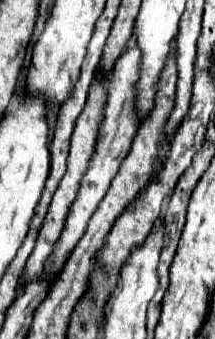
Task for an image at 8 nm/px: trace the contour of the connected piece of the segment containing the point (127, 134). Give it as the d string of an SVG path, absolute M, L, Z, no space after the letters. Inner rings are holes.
M129 46L127 52L115 62L115 68L113 68L113 74L107 82L107 102L105 102L105 110L103 110L103 120L99 124L99 136L97 136L97 142L95 142L95 152L89 160L89 166L87 166L87 172L81 180L81 186L79 186L79 192L69 208L69 218L65 218L65 226L63 226L63 232L61 232L61 238L55 242L53 246L53 254L49 254L47 262L45 262L45 268L43 268L43 274L39 278L43 280L51 280L51 278L57 278L61 272L63 272L63 266L67 264L67 258L71 256L73 248L77 246L77 242L81 240L83 232L87 230L87 222L89 218L93 216L97 204L103 200L113 176L117 174L121 162L125 160L125 156L129 154L131 150L131 142L137 134L137 122L135 122L135 114L133 114L133 86L137 82L137 46Z

